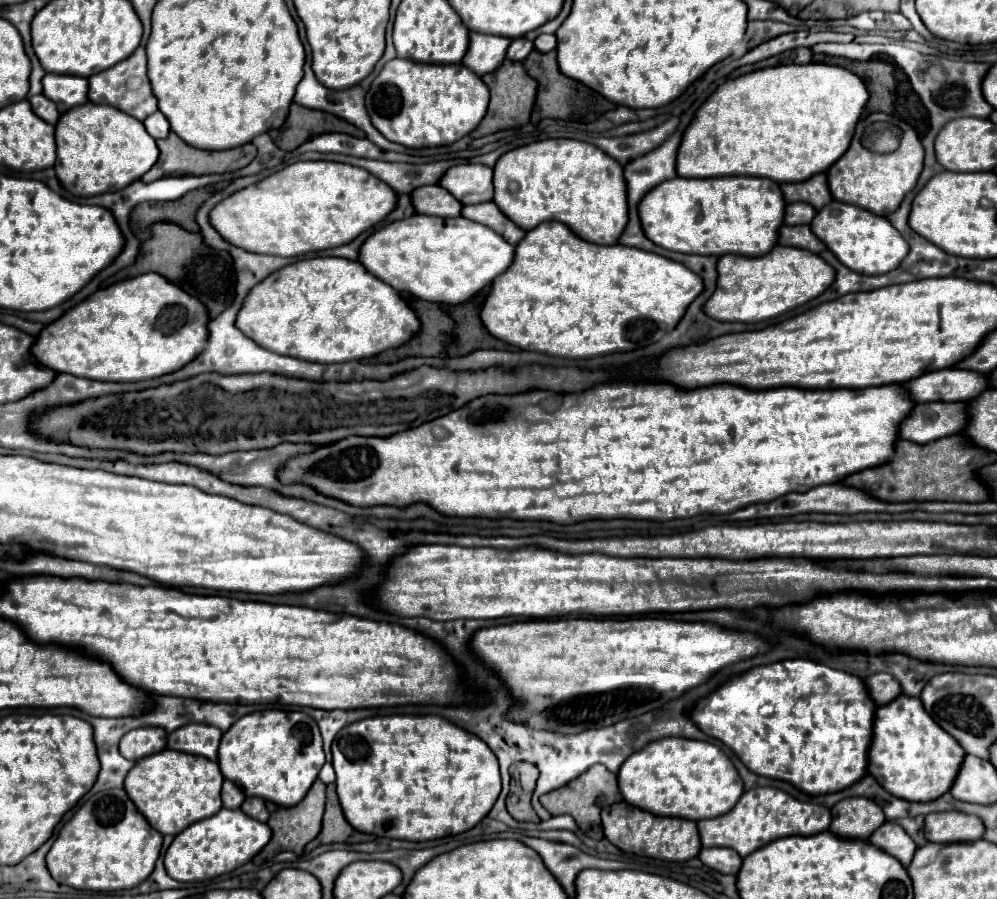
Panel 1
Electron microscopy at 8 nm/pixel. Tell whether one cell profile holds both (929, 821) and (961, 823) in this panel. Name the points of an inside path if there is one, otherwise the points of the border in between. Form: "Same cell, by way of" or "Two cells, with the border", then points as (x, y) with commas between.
Same cell, by way of (941, 819)

